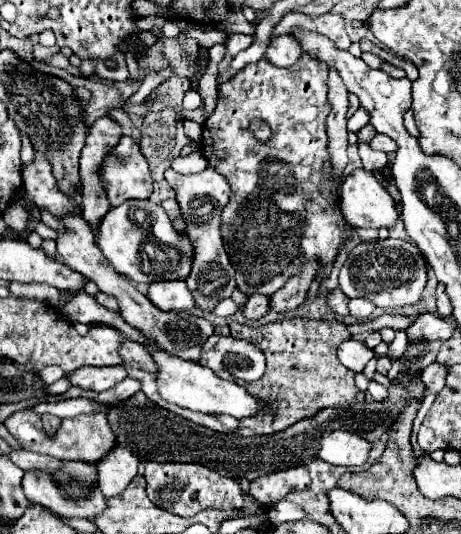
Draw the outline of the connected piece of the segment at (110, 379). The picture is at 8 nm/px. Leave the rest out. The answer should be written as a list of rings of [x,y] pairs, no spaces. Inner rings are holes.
[[[108,365],[108,367],[82,367],[70,375],[70,381],[72,385],[78,385],[82,389],[106,391],[126,377],[128,371],[124,365]]]

